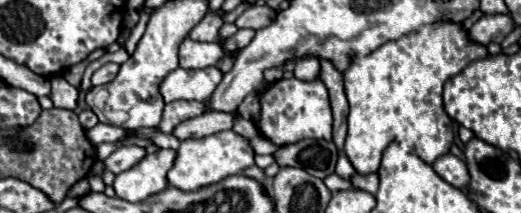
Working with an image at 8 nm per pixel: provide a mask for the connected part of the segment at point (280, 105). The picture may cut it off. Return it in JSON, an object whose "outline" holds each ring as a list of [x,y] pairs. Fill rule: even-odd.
{"outline":[[[296,77],[270,83],[260,93],[260,119],[258,133],[278,147],[298,143],[302,139],[328,139],[332,141],[332,107],[328,89],[320,79],[302,81]]]}

